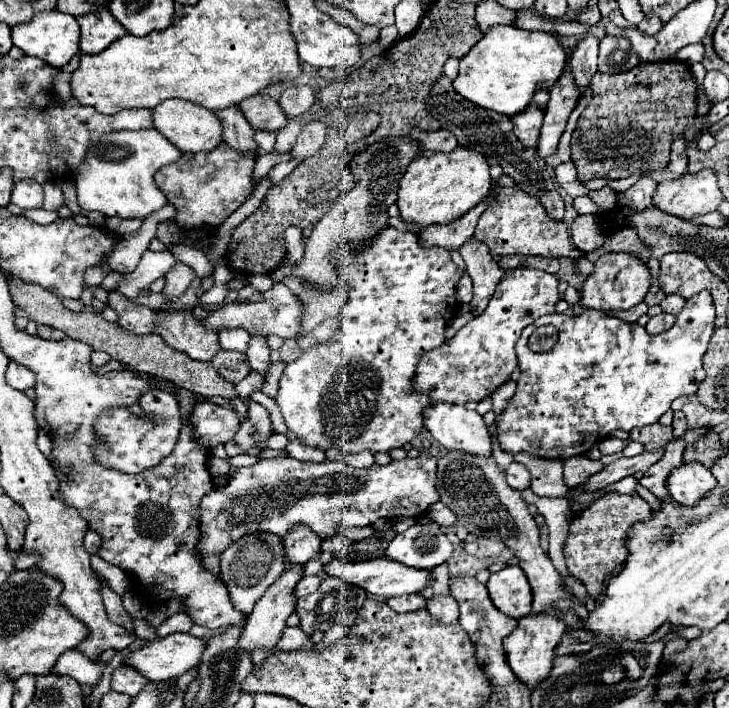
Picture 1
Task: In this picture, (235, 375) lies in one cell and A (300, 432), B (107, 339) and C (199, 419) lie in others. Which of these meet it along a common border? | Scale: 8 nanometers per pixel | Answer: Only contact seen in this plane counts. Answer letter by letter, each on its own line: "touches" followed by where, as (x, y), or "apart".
A: apart
B: touches (221, 376)
C: apart

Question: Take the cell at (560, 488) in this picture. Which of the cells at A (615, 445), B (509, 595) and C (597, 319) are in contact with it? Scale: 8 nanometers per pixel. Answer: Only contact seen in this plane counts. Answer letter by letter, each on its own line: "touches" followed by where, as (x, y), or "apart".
A: apart
B: apart
C: touches (538, 456)

